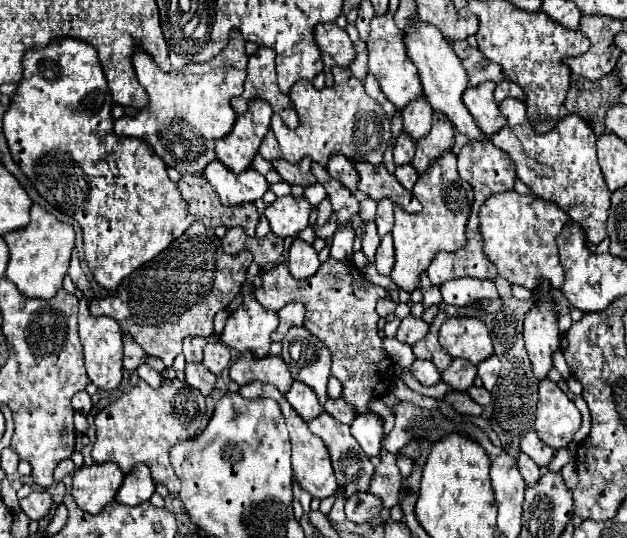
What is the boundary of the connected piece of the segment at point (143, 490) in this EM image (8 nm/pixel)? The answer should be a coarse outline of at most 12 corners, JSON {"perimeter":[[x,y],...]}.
{"perimeter":[[146,465],[126,475],[116,501],[138,505],[154,495],[156,485]]}

